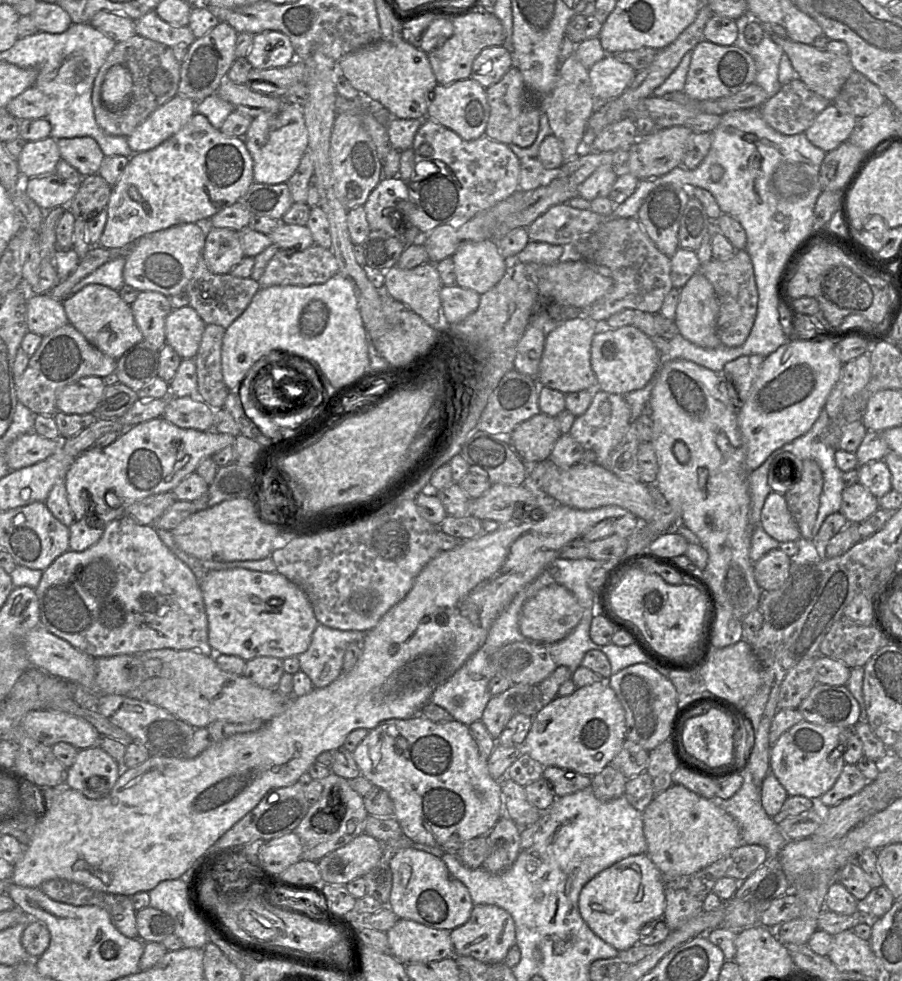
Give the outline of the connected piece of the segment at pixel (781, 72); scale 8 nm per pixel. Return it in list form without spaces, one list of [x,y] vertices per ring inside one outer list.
[[[747,12],[735,20],[738,34],[734,45],[753,56],[757,68],[754,83],[773,96],[783,84],[795,77],[795,70],[782,47],[771,39],[767,31],[764,31],[763,38],[757,45],[747,43],[744,30],[752,19]]]

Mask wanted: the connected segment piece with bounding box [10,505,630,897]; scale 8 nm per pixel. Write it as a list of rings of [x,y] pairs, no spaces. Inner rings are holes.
[[[557,505],[541,520],[523,520],[523,522],[500,524],[499,529],[492,533],[482,533],[477,537],[463,541],[453,550],[440,551],[420,571],[408,594],[391,607],[374,628],[365,633],[361,643],[362,653],[351,671],[342,672],[335,681],[324,688],[314,688],[304,696],[292,697],[288,700],[287,706],[281,713],[270,721],[264,722],[263,726],[257,731],[234,734],[222,741],[213,742],[207,749],[192,759],[149,756],[146,761],[135,767],[123,768],[110,793],[101,799],[89,799],[80,792],[71,789],[65,782],[48,788],[40,788],[33,785],[32,789],[39,792],[41,797],[43,797],[44,813],[38,819],[28,845],[24,847],[22,858],[13,865],[13,874],[10,882],[18,886],[38,888],[44,881],[58,878],[66,879],[97,891],[131,897],[138,892],[149,892],[162,881],[181,878],[187,870],[193,868],[195,862],[203,854],[207,853],[208,849],[224,833],[256,807],[269,791],[287,787],[299,780],[304,780],[308,776],[309,767],[316,762],[317,756],[324,751],[336,750],[343,746],[350,732],[359,728],[370,731],[384,721],[409,719],[418,715],[422,707],[430,702],[430,697],[436,688],[446,682],[483,645],[492,623],[511,603],[516,594],[559,557],[559,551],[566,543],[581,538],[588,529],[603,520],[618,519],[628,513],[630,513],[628,510],[619,506],[580,510],[565,505]]]

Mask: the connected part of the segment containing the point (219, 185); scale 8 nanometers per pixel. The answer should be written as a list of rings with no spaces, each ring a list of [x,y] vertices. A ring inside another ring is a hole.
[[[195,113],[176,134],[172,135],[160,145],[148,151],[134,152],[134,154],[129,158],[128,165],[125,167],[121,177],[112,187],[110,198],[106,206],[108,213],[107,222],[97,246],[103,247],[105,249],[130,247],[133,245],[133,242],[146,234],[166,229],[175,225],[184,223],[197,223],[198,221],[208,220],[223,208],[236,203],[247,192],[253,182],[253,159],[245,145],[243,138],[228,137],[224,135],[219,129],[212,126],[206,116],[203,114]],[[131,186],[137,187],[138,193],[141,196],[140,202],[132,199],[129,196],[128,190]]]

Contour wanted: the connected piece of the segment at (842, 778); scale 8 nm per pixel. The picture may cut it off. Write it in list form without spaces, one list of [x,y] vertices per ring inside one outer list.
[[[845,763],[834,785],[820,799],[825,806],[832,807],[861,791],[866,784],[867,779],[857,765]]]

